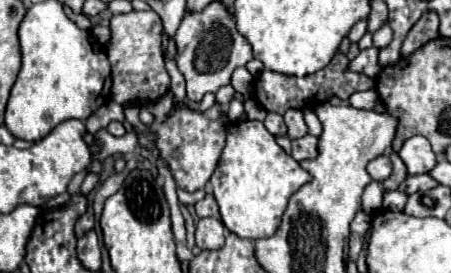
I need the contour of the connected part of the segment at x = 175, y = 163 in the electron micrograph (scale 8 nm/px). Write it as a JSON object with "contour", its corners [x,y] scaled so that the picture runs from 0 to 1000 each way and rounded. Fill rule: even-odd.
{"contour":[[[379,333],[366,341],[353,370],[317,385],[335,421],[339,451],[330,458],[330,480],[344,487],[344,538],[353,546],[353,568],[361,597],[379,619],[392,685],[410,700],[437,700],[450,692],[472,641],[494,531],[503,502],[503,421],[486,377],[477,377],[459,407],[428,407],[401,377],[388,377],[379,355]]]}

